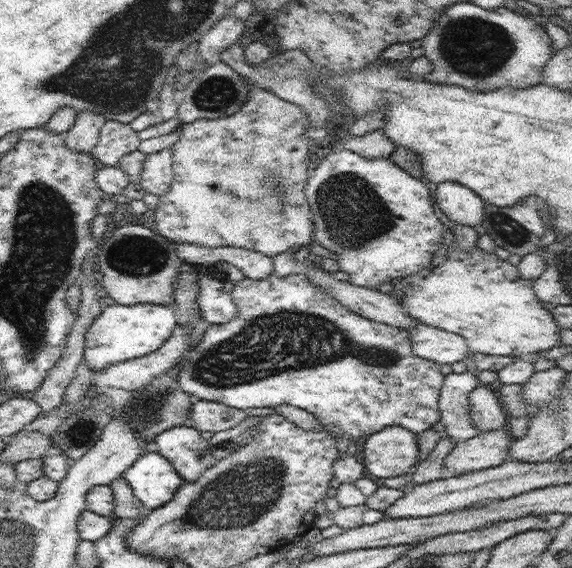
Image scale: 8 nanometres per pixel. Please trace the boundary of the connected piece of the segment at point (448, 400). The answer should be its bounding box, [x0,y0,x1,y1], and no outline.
[438,369,479,446]

